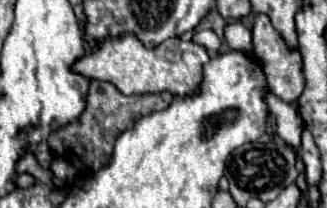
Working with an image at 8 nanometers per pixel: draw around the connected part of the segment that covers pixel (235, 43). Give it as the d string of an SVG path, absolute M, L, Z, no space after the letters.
M234 21L234 23L226 25L224 35L226 35L226 41L228 41L230 49L240 51L240 53L252 53L252 35L240 21Z

